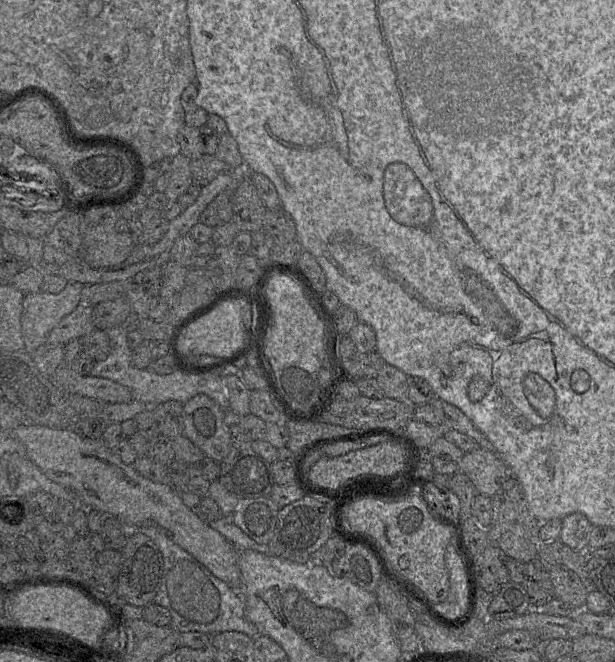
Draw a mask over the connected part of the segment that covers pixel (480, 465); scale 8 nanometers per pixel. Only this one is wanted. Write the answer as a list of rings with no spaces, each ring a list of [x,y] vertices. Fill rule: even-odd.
[[[477,447],[464,453],[457,463],[460,472],[472,482],[477,494],[492,497],[507,480],[510,471],[495,451]]]

